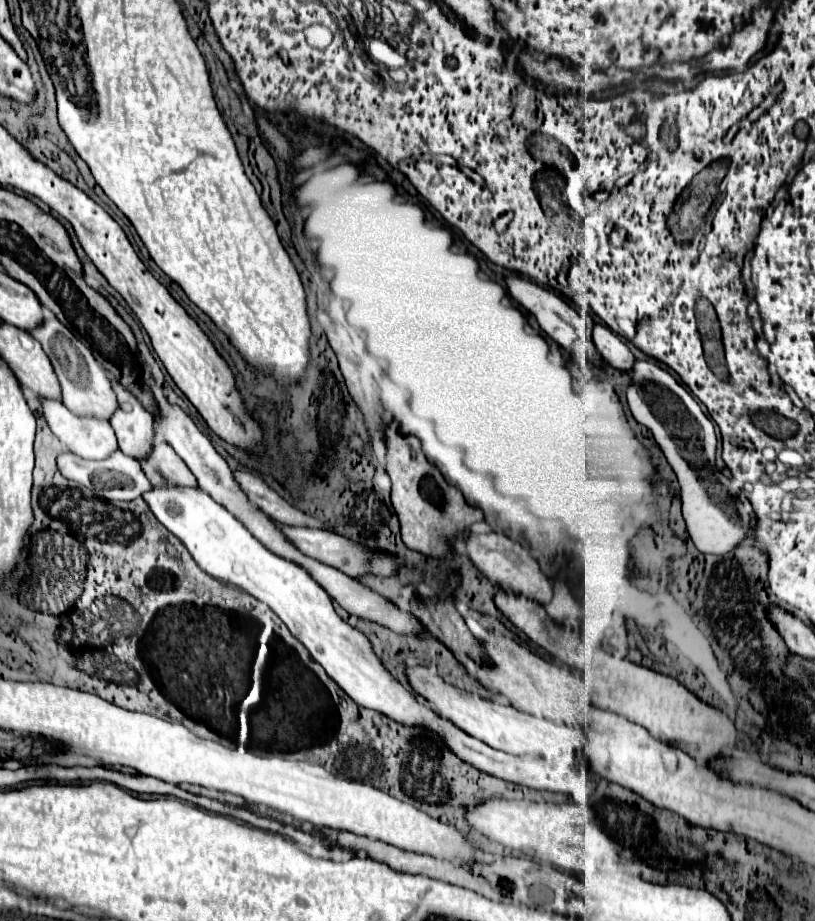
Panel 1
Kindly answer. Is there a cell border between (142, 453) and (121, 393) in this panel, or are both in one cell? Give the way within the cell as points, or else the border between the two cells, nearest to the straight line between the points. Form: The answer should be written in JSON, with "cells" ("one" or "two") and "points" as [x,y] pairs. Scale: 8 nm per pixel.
{"cells":"one","points":[[137,407]]}

